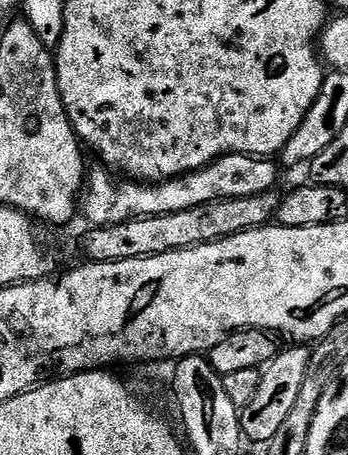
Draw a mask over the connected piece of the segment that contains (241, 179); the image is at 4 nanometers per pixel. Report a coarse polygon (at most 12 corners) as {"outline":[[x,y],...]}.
{"outline":[[221,155],[162,183],[89,168],[80,211],[90,225],[167,215],[274,191],[266,157]]}

